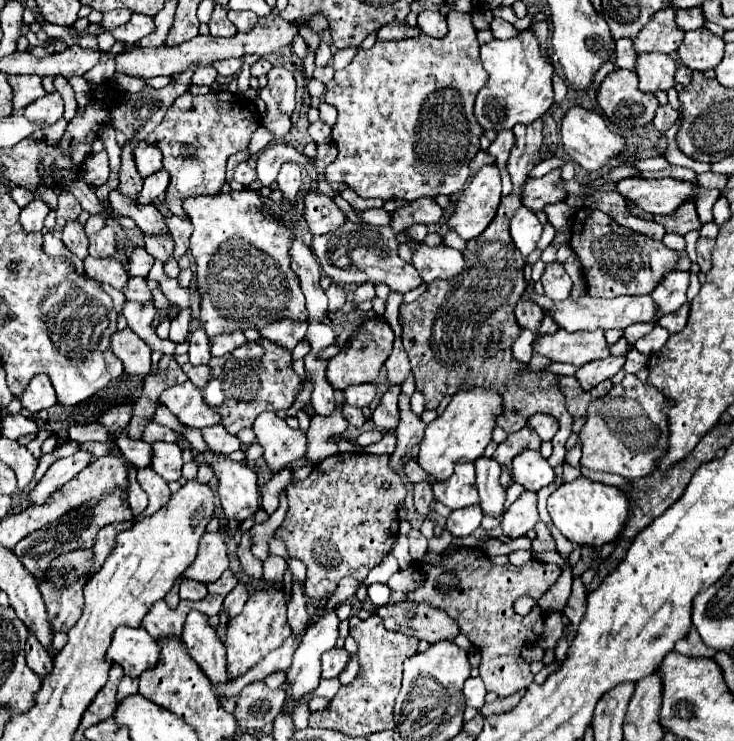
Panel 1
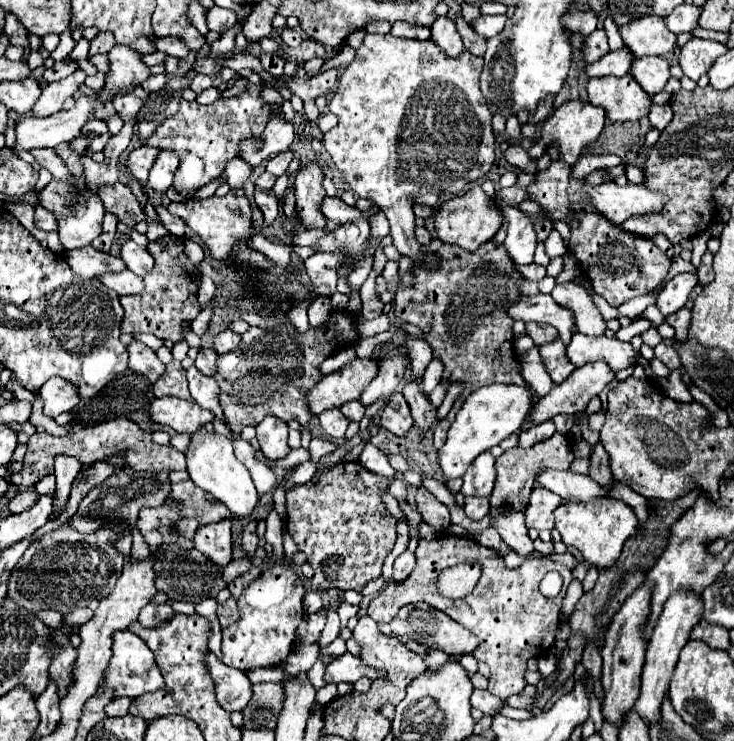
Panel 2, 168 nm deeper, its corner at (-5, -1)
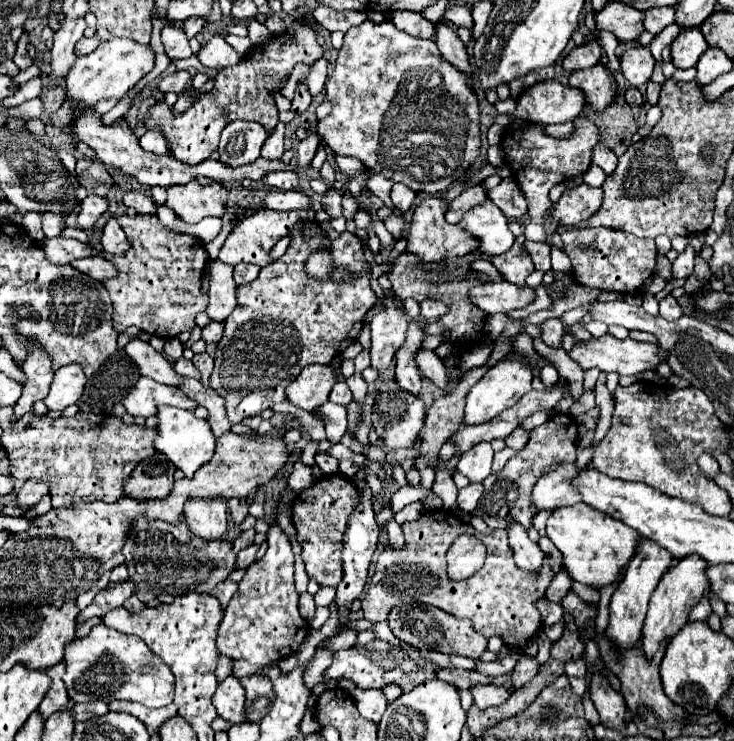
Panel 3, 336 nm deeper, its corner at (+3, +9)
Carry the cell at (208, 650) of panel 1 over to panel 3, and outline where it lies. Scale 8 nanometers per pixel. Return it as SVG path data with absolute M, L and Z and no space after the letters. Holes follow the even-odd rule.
M233 676L225 678L225 682L219 684L213 696L213 706L217 708L217 714L229 724L249 722L249 718L245 716L245 692L241 688L241 682Z

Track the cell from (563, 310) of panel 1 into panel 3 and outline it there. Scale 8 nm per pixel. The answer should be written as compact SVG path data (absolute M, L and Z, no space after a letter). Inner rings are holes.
M495 282L495 284L477 284L469 290L469 298L487 314L509 312L515 308L523 308L525 304L533 302L535 294L531 288L519 288L509 282Z

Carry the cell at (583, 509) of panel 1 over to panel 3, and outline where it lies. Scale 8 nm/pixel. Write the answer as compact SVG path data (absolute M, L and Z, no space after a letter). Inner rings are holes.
M585 502L557 508L547 520L547 536L557 546L563 556L563 568L571 580L601 590L603 586L615 584L621 580L623 566L635 554L639 532L617 522L609 514L603 514L595 508L589 508Z

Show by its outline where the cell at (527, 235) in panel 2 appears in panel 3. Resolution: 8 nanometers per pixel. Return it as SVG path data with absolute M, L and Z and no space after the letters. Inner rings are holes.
M487 200L485 204L479 204L477 208L471 208L457 222L457 226L469 232L469 236L477 238L479 242L477 250L481 254L491 254L491 256L503 254L513 246L515 236L509 232L507 224L509 220L491 200Z

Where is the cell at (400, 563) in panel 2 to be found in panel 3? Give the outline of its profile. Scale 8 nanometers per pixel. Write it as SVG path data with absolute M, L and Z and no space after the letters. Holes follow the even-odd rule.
M395 518L387 520L387 538L395 548L403 548L403 534L401 534L401 526L395 522Z

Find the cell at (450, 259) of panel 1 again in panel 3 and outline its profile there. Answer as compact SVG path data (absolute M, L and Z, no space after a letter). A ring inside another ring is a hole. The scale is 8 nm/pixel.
M365 20L345 34L325 90L333 102L333 110L317 124L321 140L325 140L335 154L353 156L371 172L401 182L415 192L445 192L479 156L479 102L467 78L441 58L435 40L413 38L397 30L389 20L381 24Z

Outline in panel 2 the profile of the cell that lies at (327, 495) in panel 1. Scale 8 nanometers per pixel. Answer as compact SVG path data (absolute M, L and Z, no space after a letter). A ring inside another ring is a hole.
M339 462L331 466L327 472L321 472L317 480L309 480L287 490L287 512L289 512L287 528L299 550L307 554L307 564L315 570L311 578L313 590L339 588L361 592L371 580L381 576L383 560L393 550L397 540L395 530L397 522L387 512L383 502L383 494L387 494L391 480L393 478L385 478L367 470L361 462Z

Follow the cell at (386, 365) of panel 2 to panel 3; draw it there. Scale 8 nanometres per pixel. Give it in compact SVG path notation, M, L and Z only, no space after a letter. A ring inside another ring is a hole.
M387 306L371 322L371 366L385 372L401 344L405 342L407 316L399 306Z

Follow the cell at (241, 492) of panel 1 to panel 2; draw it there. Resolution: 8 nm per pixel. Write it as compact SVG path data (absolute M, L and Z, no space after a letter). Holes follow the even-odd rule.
M203 428L191 436L191 444L185 456L187 456L187 472L195 482L195 486L211 492L219 502L223 502L231 510L231 514L239 518L249 516L253 512L253 508L257 506L259 494L253 486L253 480L249 478L249 470L245 470L245 466L235 458L233 446L227 438L215 432L205 432Z

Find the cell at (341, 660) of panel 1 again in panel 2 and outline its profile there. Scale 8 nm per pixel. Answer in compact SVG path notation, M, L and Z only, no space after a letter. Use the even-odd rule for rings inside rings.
M345 652L343 656L329 662L329 666L325 670L325 680L335 682L335 684L337 682L357 682L361 676L381 678L381 676L385 676L385 672L377 672L377 670L365 666L363 660L353 656L351 652Z

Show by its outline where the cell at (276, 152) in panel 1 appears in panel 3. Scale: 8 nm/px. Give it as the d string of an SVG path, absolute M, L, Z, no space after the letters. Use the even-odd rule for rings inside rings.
M279 124L279 126L271 132L269 140L265 140L263 150L261 150L261 156L263 156L263 158L269 158L269 160L281 158L283 152L285 152L285 148L283 148L283 138L285 138L285 126Z

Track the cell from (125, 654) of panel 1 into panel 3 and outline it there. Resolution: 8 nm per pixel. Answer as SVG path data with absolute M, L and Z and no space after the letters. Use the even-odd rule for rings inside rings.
M99 624L83 638L75 638L65 646L65 676L69 698L73 702L113 702L133 700L147 708L163 708L173 700L173 674L169 666L155 656L141 638L125 636L117 630Z

